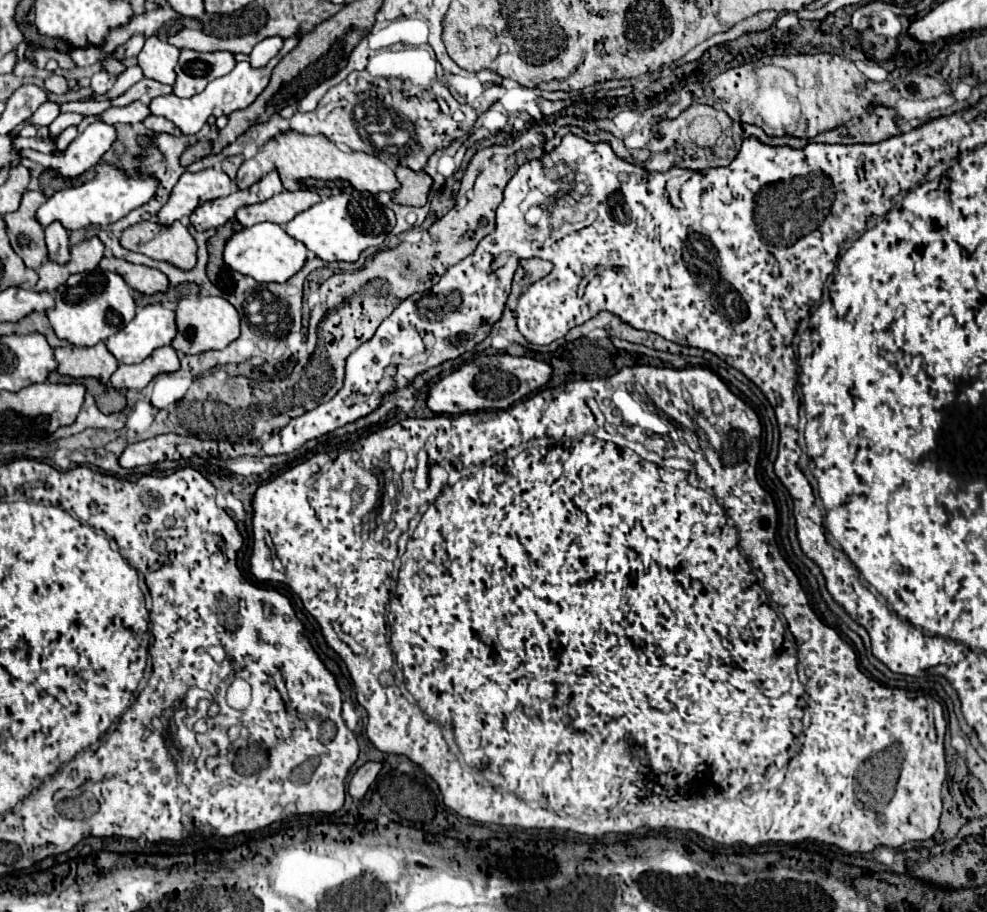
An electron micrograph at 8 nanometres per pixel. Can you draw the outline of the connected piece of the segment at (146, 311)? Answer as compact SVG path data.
M150 304L144 306L142 310L136 312L134 320L128 322L118 334L110 336L106 340L106 348L110 354L120 362L120 364L138 364L144 358L148 358L156 348L168 346L174 340L176 334L176 324L174 324L174 312L164 308L162 304Z

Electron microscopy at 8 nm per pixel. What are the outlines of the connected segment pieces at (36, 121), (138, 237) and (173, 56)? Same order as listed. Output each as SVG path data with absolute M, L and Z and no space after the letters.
M46 102L46 104L42 104L36 112L34 112L34 116L30 118L30 124L34 124L34 126L48 126L56 116L60 114L60 110L58 110L58 104L56 102Z
M156 222L134 224L122 232L120 244L126 250L168 262L180 270L192 270L196 266L196 242L180 222L172 226L160 226Z
M150 36L146 38L142 52L138 54L138 66L142 68L144 78L152 78L162 84L172 84L176 78L174 66L178 62L178 54L180 50L172 44Z

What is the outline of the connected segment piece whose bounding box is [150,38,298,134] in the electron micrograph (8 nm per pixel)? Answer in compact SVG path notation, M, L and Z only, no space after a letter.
M288 38L288 40L284 42L282 50L278 52L278 56L274 56L264 68L256 68L256 70L254 70L254 68L250 68L248 62L236 64L236 68L234 68L230 74L212 80L200 94L196 94L196 96L192 96L192 98L176 98L174 94L158 96L158 98L152 100L150 110L152 110L154 116L164 116L166 120L174 122L174 124L182 130L182 134L196 134L196 132L206 124L206 120L208 120L210 116L214 116L214 118L230 116L230 114L236 112L236 110L248 108L248 106L256 100L256 96L266 88L266 84L268 84L268 80L270 80L272 68L274 68L288 52L292 52L292 50L296 48L296 44L298 44L298 38Z

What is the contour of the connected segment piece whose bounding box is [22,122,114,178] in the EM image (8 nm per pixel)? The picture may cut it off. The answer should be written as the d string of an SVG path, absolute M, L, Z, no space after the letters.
M104 122L90 124L76 140L70 142L66 150L56 150L42 154L36 150L22 150L22 156L38 162L44 168L60 172L64 178L76 178L92 170L102 154L110 150L114 142L114 128Z

